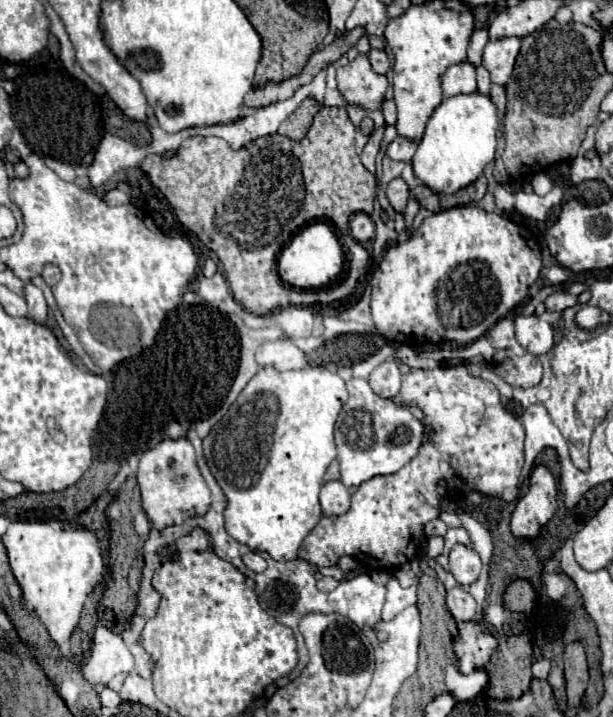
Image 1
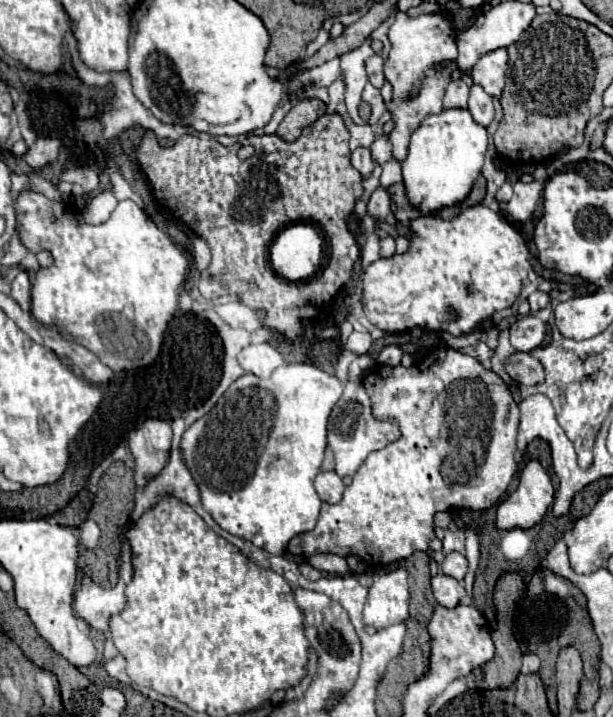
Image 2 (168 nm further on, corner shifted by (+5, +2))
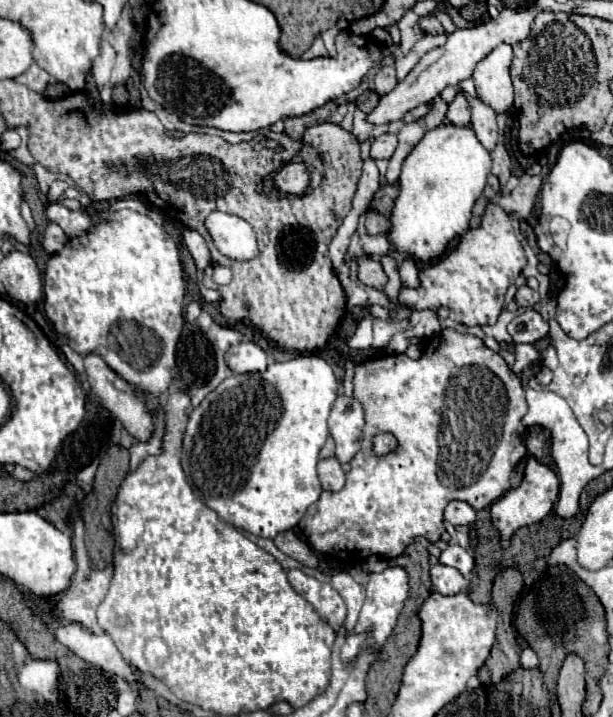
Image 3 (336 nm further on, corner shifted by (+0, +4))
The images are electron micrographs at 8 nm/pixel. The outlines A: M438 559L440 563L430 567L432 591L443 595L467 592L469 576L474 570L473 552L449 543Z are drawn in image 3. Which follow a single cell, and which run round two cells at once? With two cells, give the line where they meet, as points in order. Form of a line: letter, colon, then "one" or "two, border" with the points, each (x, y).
A: two, border (440, 563), (455, 567), (468, 578)

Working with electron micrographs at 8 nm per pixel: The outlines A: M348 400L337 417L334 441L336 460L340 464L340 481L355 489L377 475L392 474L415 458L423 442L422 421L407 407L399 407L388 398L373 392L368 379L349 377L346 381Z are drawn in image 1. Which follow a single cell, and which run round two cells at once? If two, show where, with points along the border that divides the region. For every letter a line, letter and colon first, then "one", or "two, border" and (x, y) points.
A: one

